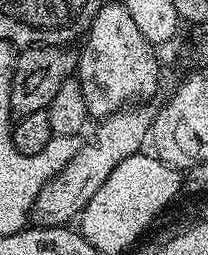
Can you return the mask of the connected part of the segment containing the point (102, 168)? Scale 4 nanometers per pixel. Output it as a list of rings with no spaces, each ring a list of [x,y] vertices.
[[[128,106],[111,116],[104,116],[98,121],[99,129],[95,137],[60,170],[59,176],[44,183],[41,194],[35,200],[37,216],[47,226],[67,226],[71,219],[78,217],[83,208],[93,198],[97,190],[104,185],[118,163],[138,153],[149,140],[151,124],[155,121],[155,112],[147,106]]]

